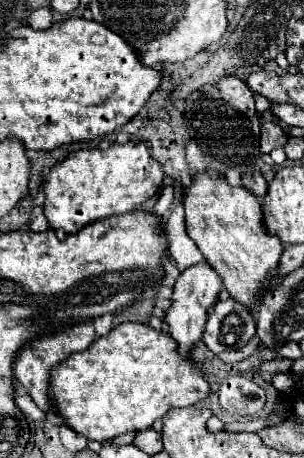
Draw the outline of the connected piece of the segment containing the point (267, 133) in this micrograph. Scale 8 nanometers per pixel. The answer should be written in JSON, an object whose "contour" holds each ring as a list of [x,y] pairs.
{"contour":[[[263,122],[261,124],[261,152],[271,152],[275,148],[283,148],[287,144],[287,134],[283,128],[275,122]]]}

